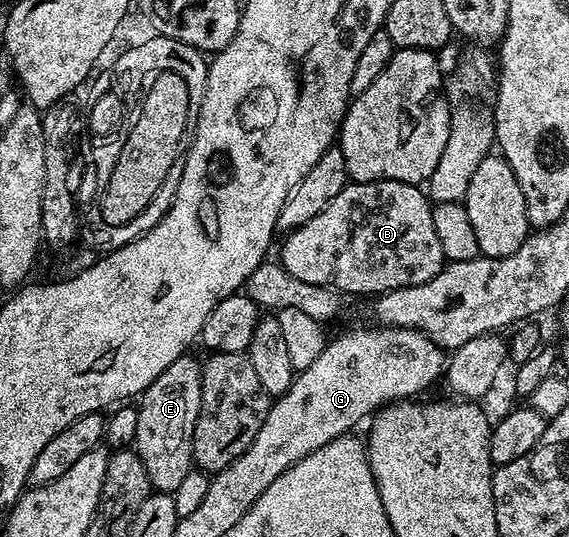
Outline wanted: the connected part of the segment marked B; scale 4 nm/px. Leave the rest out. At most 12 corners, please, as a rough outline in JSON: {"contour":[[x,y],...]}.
{"contour":[[347,183],[285,233],[300,282],[381,294],[447,263],[432,201]]}

